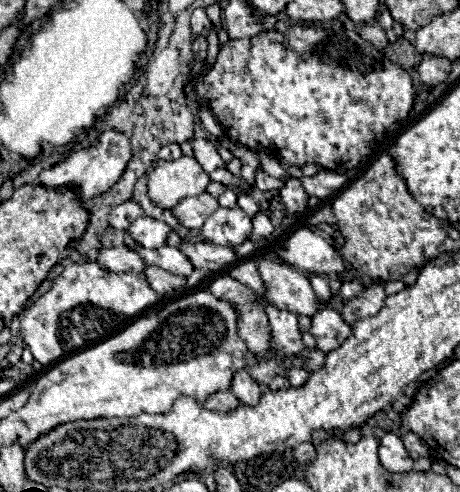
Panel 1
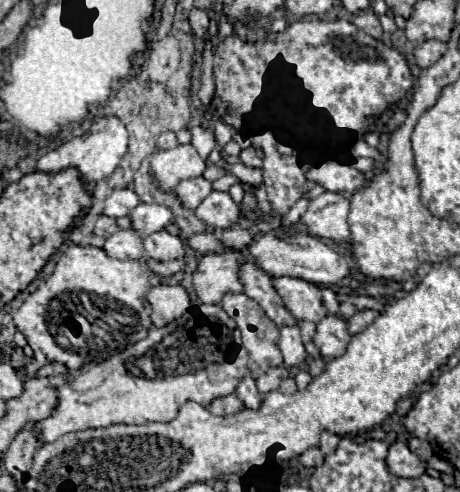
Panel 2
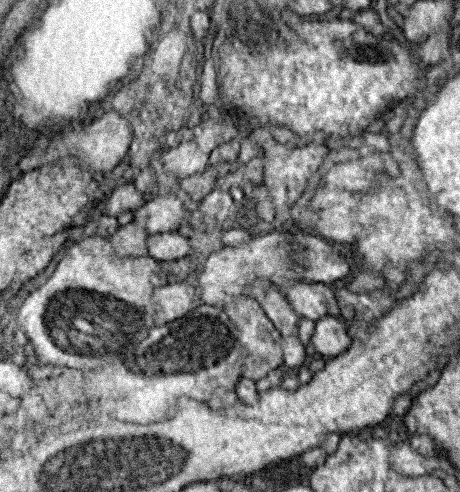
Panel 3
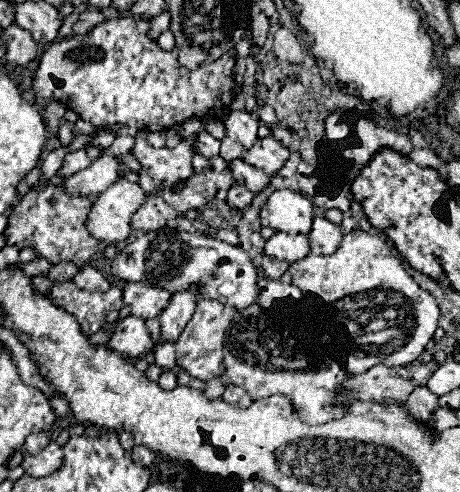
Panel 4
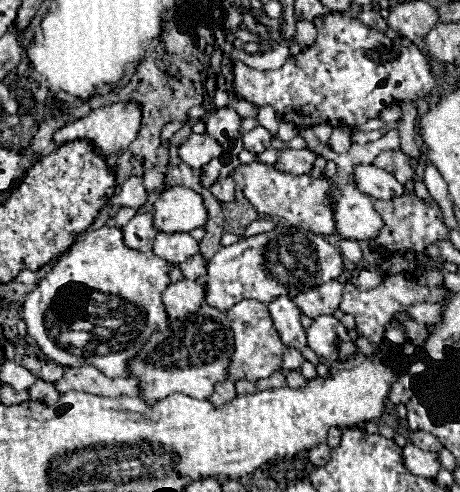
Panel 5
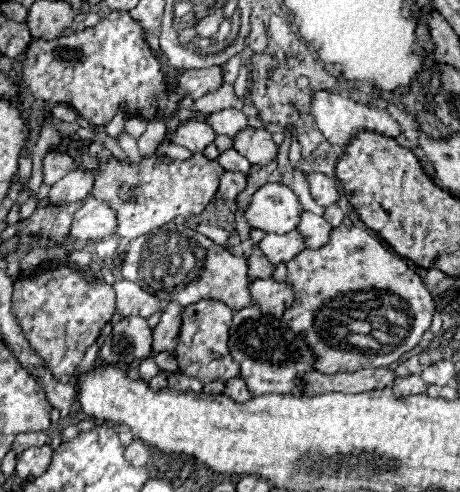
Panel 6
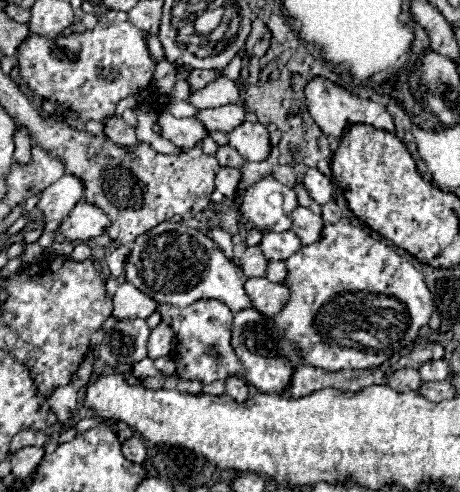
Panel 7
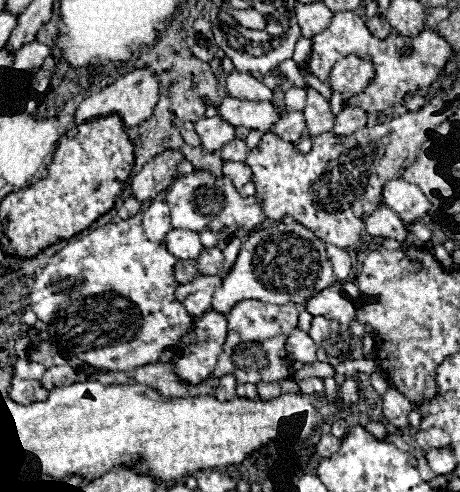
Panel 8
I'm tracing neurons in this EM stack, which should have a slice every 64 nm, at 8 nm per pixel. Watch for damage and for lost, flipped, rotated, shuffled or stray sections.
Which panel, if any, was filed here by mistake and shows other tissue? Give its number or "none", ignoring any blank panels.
none

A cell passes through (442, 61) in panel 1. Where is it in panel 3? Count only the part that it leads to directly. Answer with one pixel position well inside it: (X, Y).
(436, 49)

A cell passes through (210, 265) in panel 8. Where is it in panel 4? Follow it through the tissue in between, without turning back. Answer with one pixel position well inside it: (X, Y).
(272, 269)

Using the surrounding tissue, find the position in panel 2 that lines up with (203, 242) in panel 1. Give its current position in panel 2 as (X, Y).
(193, 228)

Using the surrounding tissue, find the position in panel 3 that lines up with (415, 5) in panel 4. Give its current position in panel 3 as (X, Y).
(44, 5)

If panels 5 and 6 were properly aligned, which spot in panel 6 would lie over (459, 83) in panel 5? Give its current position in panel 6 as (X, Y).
(0, 83)

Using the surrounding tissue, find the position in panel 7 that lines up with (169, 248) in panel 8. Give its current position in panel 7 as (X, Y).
(290, 248)

